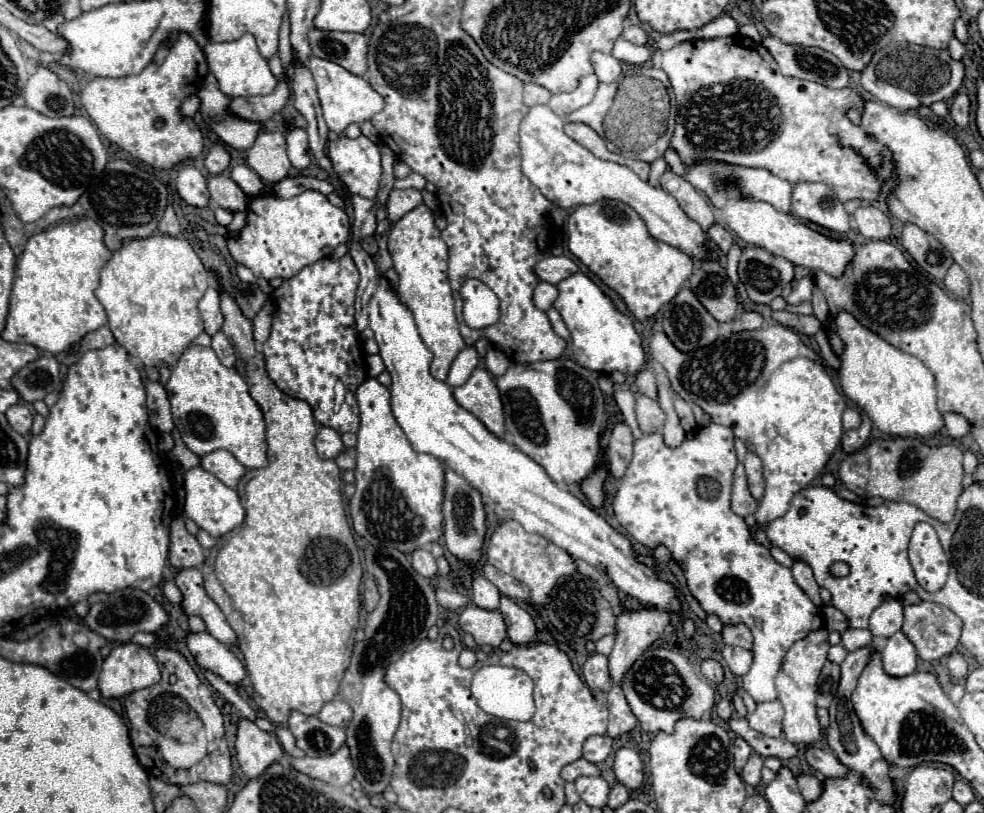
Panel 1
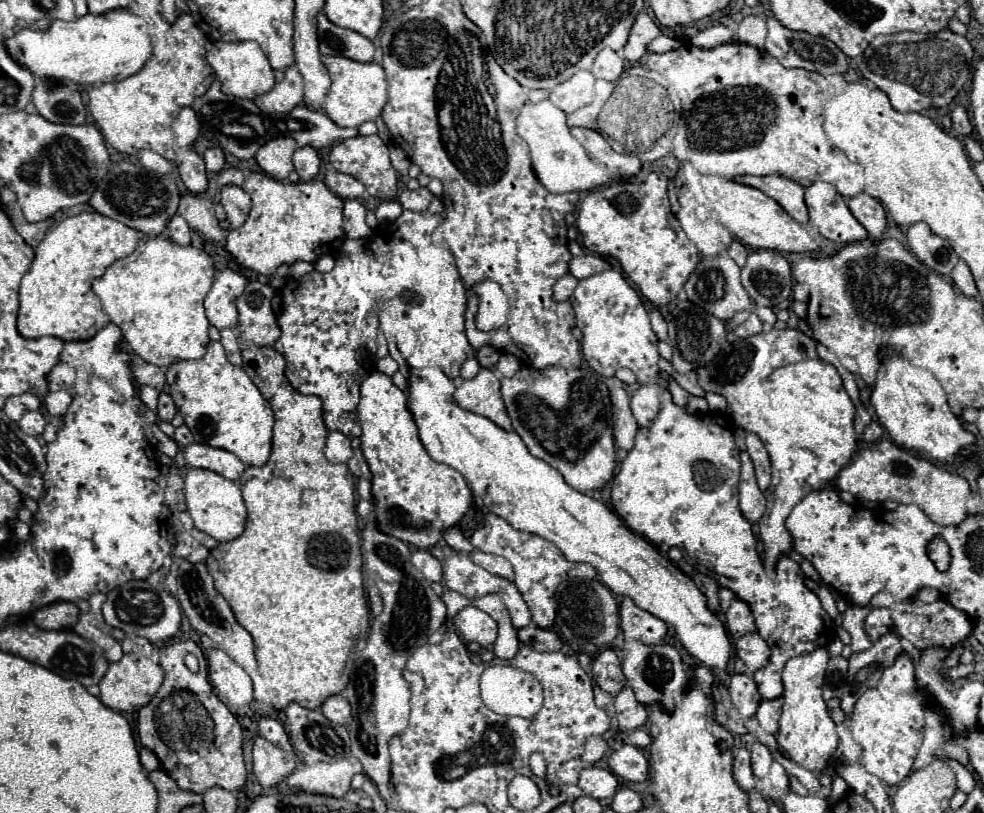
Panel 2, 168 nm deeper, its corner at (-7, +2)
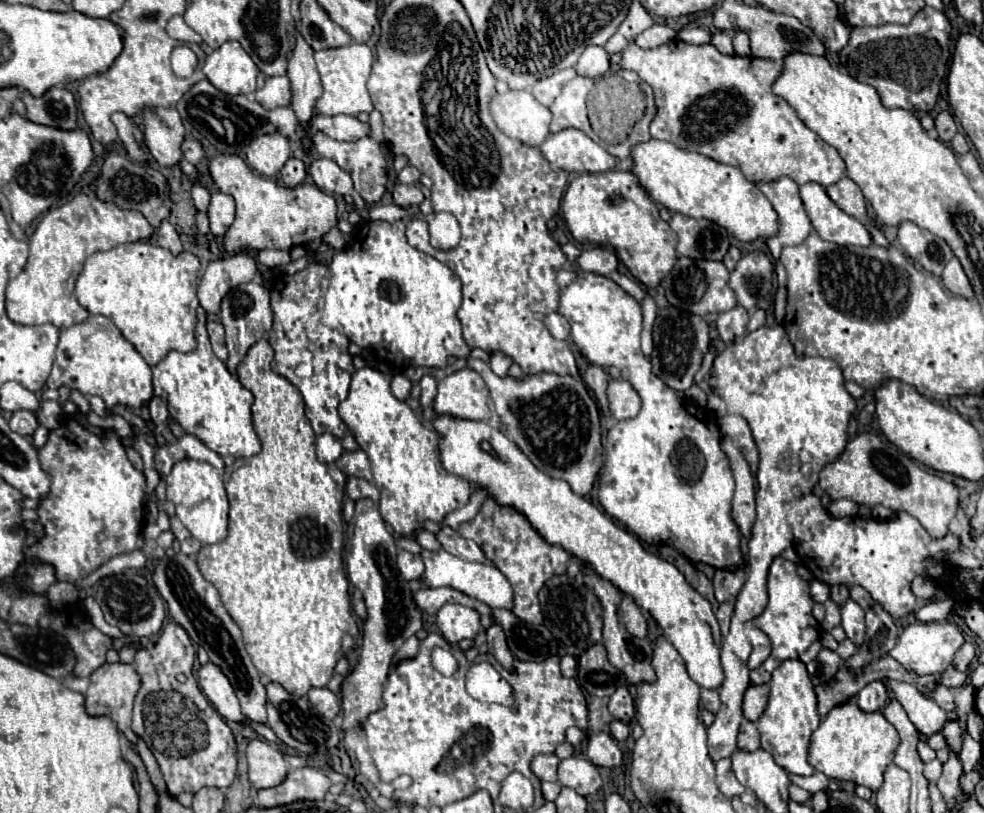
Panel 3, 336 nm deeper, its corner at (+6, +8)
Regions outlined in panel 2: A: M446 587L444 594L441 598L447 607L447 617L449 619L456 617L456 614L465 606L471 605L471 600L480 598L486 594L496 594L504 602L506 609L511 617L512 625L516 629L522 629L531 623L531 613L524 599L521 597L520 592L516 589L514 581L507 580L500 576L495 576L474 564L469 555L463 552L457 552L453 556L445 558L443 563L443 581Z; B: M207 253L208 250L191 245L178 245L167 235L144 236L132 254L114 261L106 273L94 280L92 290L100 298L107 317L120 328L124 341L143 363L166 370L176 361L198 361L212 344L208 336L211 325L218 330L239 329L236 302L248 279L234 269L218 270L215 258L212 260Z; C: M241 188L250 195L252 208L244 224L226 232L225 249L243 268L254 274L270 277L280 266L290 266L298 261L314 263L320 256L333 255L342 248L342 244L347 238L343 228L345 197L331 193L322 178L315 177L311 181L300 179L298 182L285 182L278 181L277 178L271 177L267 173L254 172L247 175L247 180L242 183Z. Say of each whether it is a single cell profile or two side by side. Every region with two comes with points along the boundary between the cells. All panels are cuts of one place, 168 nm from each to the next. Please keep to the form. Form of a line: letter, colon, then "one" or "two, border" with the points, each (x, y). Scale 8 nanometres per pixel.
A: two, border (446, 588), (461, 593), (470, 601)
B: two, border (218, 270), (202, 300), (203, 310), (211, 324)
C: one

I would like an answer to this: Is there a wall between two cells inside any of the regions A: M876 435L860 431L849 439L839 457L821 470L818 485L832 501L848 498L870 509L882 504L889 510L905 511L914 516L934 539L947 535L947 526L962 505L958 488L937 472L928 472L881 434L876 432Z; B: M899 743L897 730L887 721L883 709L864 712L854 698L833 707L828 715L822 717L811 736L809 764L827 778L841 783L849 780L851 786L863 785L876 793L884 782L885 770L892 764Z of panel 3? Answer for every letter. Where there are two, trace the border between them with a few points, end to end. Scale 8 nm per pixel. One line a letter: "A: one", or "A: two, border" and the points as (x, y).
A: one
B: one

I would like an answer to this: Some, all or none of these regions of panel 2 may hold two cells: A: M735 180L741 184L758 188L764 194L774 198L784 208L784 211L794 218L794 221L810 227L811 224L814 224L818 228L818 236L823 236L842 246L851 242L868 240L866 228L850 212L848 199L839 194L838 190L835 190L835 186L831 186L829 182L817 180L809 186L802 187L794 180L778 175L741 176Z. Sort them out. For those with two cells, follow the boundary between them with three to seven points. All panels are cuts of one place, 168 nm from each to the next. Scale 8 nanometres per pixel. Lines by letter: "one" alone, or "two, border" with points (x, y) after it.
A: two, border (805, 187), (803, 199), (806, 206), (806, 222), (808, 225)

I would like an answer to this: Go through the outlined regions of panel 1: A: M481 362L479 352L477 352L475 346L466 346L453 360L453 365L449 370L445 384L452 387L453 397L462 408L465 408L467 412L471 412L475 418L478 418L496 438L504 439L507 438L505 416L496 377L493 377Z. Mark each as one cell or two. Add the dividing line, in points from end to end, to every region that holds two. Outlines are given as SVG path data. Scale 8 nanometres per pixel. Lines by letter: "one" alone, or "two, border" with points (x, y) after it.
A: two, border (480, 364), (470, 372), (461, 385), (452, 389)

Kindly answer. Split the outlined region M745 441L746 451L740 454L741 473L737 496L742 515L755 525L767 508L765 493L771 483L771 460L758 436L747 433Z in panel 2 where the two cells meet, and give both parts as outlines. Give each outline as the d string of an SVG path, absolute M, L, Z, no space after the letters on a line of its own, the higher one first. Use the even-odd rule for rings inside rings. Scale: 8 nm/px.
M746 434L746 452L752 461L757 484L763 493L767 493L771 483L771 460L764 443L754 434Z
M746 451L741 452L740 461L741 473L737 488L739 508L744 518L755 525L766 511L767 499L757 484L753 464Z

